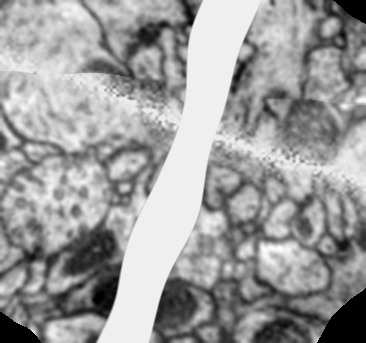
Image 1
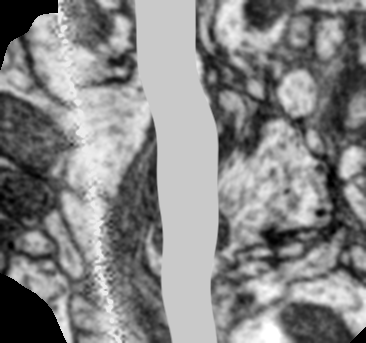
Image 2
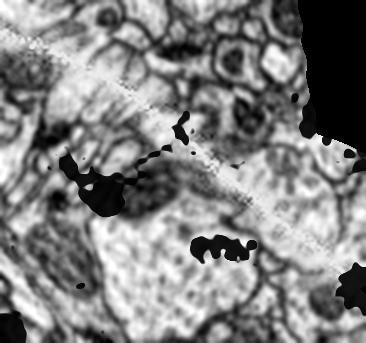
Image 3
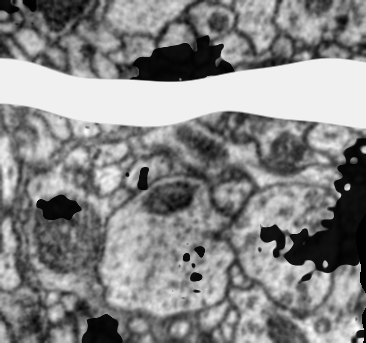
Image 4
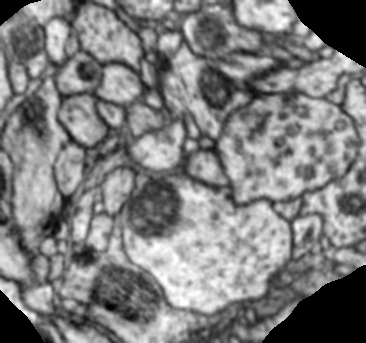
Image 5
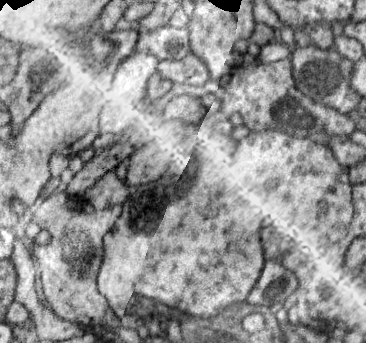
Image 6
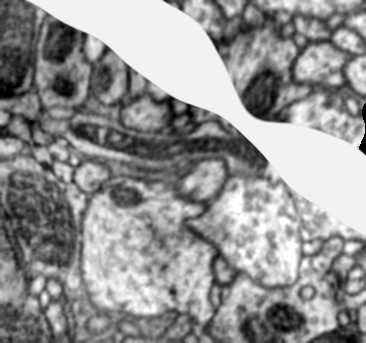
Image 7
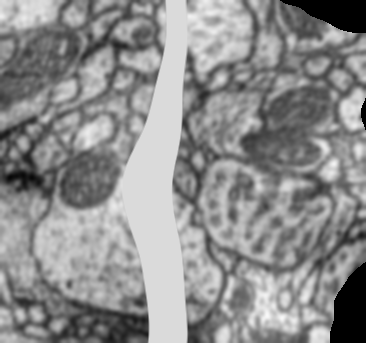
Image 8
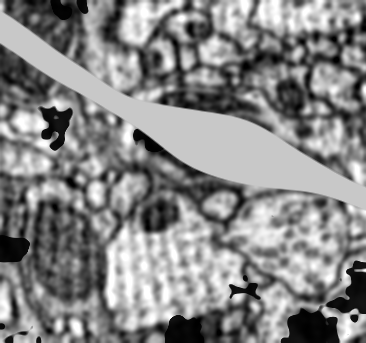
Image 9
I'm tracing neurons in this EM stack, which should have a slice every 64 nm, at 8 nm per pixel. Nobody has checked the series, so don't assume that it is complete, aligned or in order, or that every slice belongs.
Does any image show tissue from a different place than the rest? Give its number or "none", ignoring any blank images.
2

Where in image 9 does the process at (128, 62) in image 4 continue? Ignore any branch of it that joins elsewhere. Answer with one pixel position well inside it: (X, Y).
(108, 68)

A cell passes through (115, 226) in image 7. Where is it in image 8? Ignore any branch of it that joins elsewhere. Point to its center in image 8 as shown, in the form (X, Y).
(104, 244)

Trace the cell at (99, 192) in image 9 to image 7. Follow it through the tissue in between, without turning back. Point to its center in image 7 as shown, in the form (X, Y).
(64, 172)

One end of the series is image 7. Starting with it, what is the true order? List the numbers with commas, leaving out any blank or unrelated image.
7, 9, 4, 3, 5, 6, 1, 8

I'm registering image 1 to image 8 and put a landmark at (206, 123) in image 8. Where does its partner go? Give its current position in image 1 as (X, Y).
(204, 230)

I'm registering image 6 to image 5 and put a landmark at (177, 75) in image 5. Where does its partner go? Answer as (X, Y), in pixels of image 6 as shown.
(260, 75)

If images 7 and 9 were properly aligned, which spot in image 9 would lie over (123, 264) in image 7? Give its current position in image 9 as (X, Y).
(159, 281)

